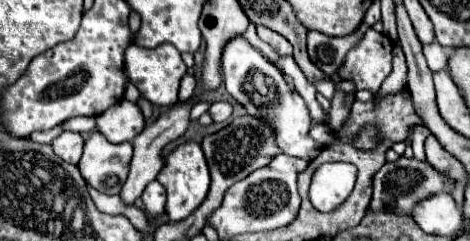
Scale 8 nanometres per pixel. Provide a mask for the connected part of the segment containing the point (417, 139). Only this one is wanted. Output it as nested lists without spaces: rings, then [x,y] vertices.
[[[414,125],[412,127],[412,149],[414,149],[414,157],[416,159],[426,159],[424,157],[424,139],[430,135],[430,131],[424,125]]]

